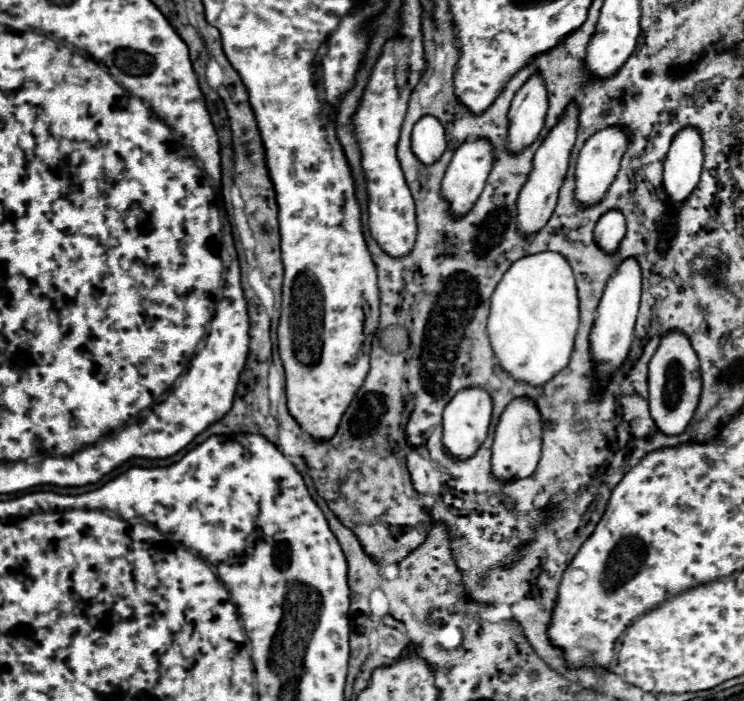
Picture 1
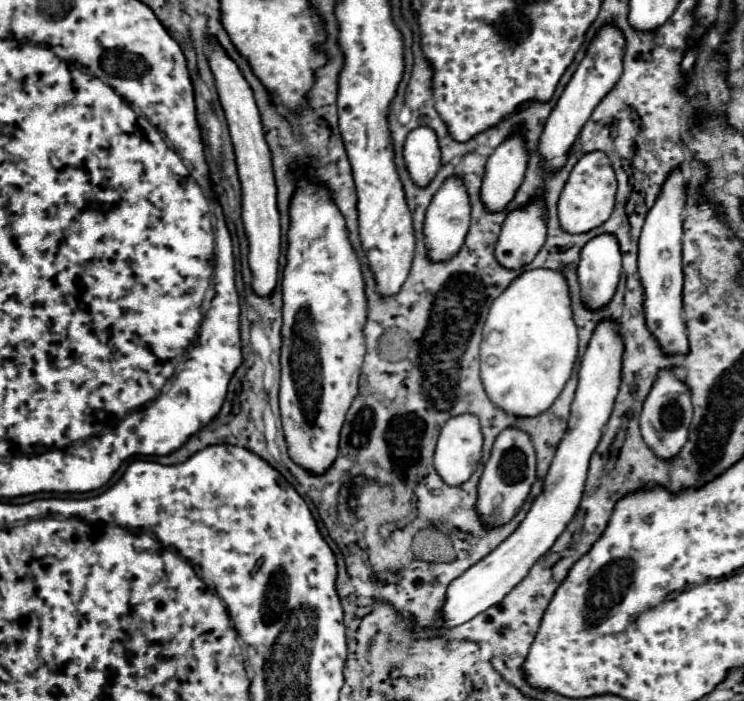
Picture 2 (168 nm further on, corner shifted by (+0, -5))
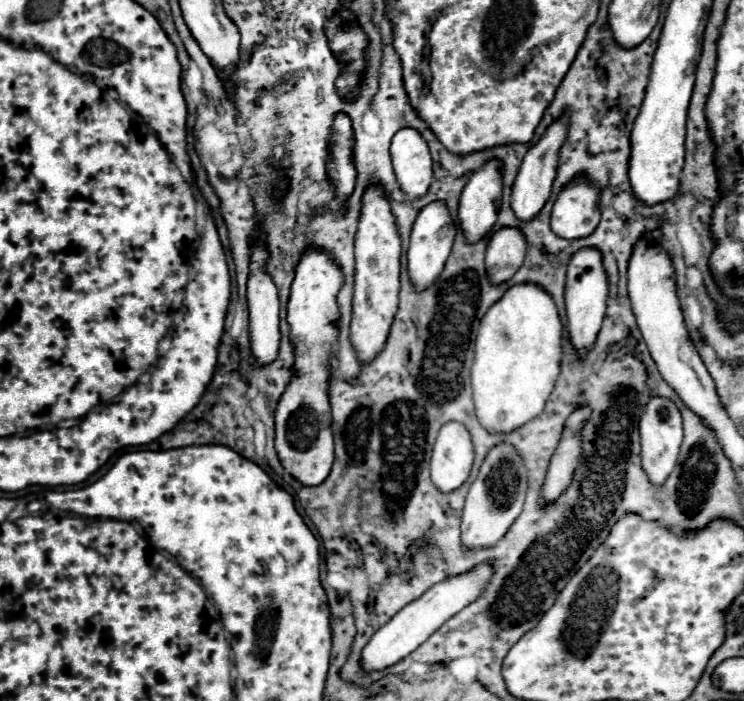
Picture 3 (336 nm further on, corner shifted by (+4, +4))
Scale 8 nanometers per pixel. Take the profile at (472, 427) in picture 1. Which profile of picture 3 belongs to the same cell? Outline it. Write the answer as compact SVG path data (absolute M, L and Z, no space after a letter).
M446 422L436 438L430 474L442 492L452 492L464 484L474 460L474 446L468 428L462 422Z

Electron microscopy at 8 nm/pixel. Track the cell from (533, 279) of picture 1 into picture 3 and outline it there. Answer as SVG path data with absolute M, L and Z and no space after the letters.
M534 282L514 284L480 322L472 390L476 416L490 432L510 432L542 414L562 364L562 322L552 296Z

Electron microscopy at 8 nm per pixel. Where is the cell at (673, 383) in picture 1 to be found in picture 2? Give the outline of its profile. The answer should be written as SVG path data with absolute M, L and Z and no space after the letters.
M660 371L658 379L644 401L644 411L640 415L640 431L646 445L660 459L672 459L684 447L688 439L688 425L692 421L692 403L690 391L684 381L676 379L670 371Z

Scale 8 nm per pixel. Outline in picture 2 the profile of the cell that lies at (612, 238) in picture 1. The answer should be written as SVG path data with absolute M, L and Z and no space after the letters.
M600 235L584 245L578 263L578 283L582 301L590 311L600 311L612 301L620 273L622 257L614 235Z

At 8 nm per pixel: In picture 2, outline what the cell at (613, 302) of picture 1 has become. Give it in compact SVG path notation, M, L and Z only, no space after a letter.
M610 321L600 323L582 357L580 373L578 373L578 389L572 401L568 429L558 445L550 471L544 479L542 493L534 499L520 527L500 547L496 547L490 555L486 555L482 561L478 561L474 567L470 567L466 573L462 573L458 579L454 579L448 585L444 603L440 607L442 623L440 625L434 623L432 629L436 631L452 629L456 625L470 621L472 617L486 611L488 607L498 605L506 597L506 593L510 593L526 577L526 573L538 561L538 557L542 557L554 545L558 535L566 529L566 525L570 523L570 519L574 517L580 505L590 457L612 413L612 405L620 385L622 353L624 353L624 343L622 343L622 337L616 333L614 325Z

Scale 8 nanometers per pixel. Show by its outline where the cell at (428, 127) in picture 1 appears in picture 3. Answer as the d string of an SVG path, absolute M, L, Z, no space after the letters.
M402 128L392 138L392 164L402 192L408 196L424 196L434 180L432 156L426 140L414 128Z

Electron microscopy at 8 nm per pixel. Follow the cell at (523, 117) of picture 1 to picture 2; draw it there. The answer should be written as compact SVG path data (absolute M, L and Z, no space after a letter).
M516 129L500 147L494 149L486 163L480 199L488 213L500 213L508 207L524 179L526 165L528 151L522 133Z

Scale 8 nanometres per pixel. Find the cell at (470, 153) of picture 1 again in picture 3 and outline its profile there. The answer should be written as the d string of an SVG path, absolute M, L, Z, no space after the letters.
M444 200L430 202L420 210L420 214L412 226L410 246L408 246L408 272L410 272L410 278L416 286L416 290L426 290L428 286L432 286L436 282L436 278L440 276L440 272L450 256L456 232L458 232L458 228L456 228Z

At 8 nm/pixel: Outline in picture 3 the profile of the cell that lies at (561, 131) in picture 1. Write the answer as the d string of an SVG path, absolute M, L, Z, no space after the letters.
M502 226L488 240L486 250L486 270L492 284L506 282L514 276L516 268L524 262L528 244L520 228Z

